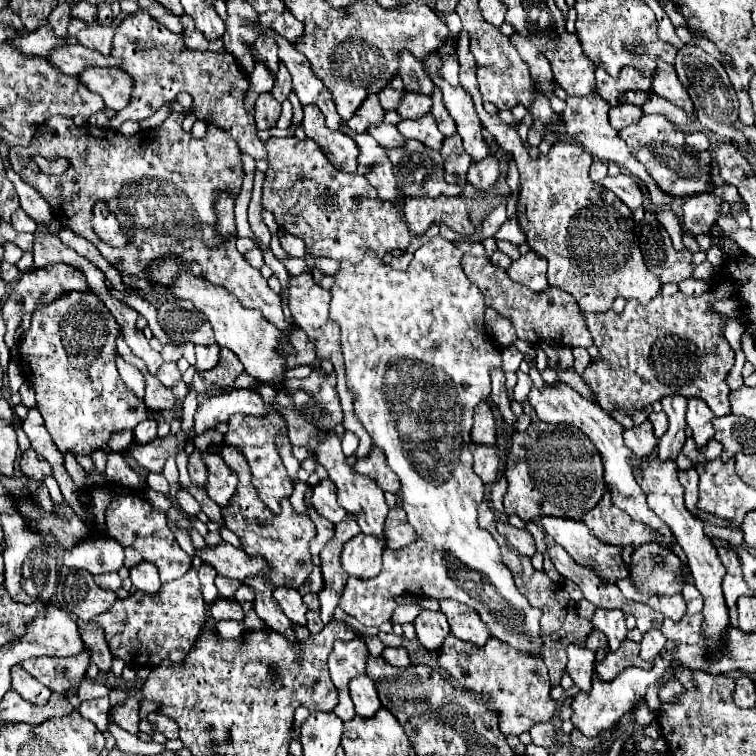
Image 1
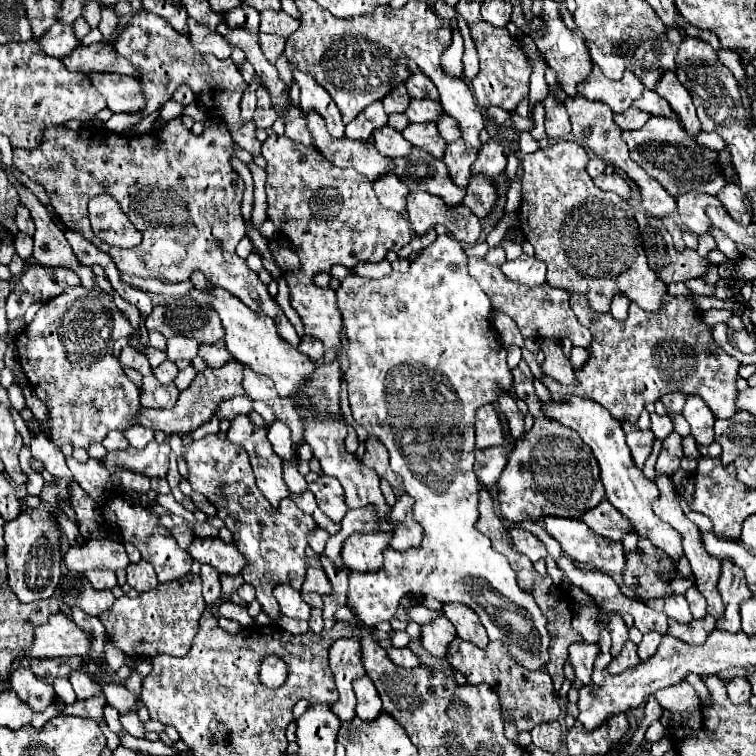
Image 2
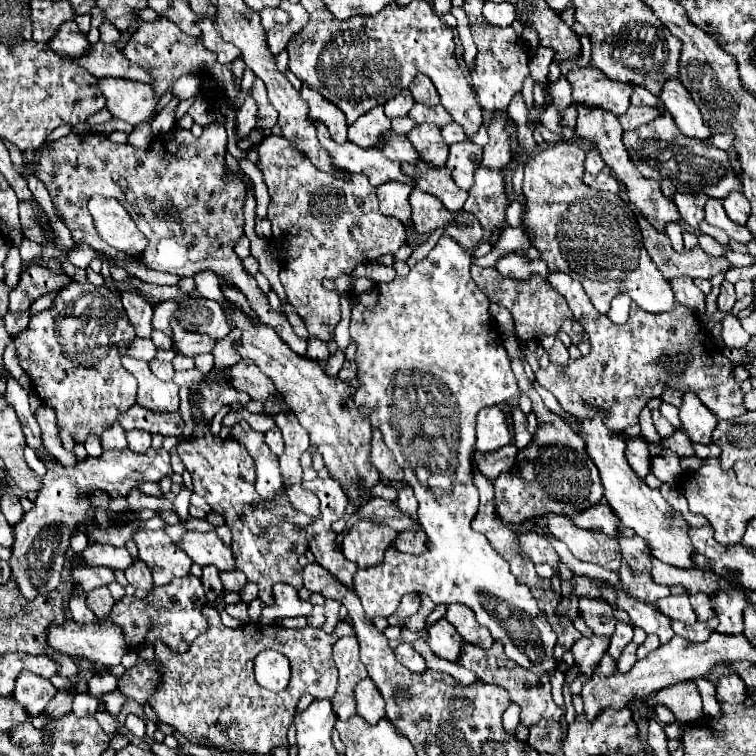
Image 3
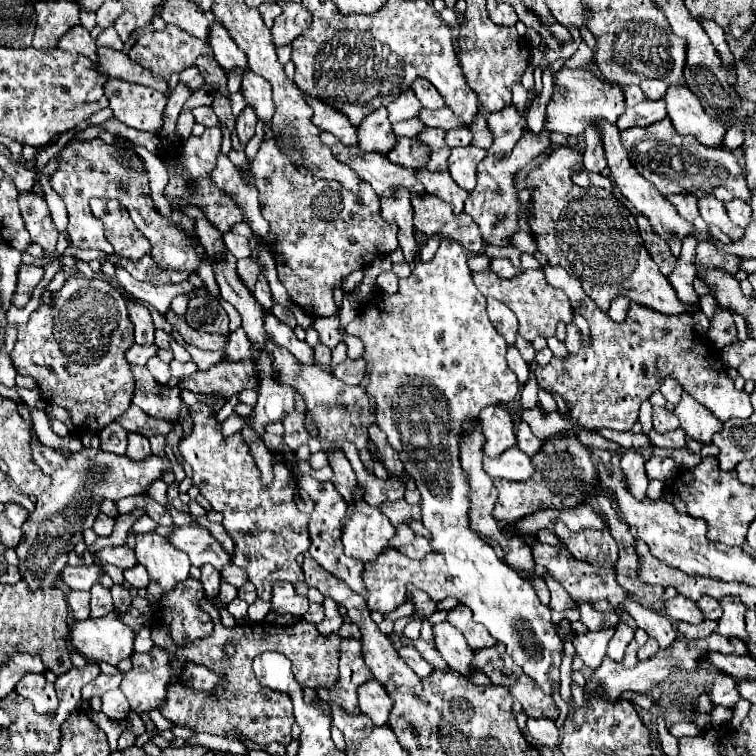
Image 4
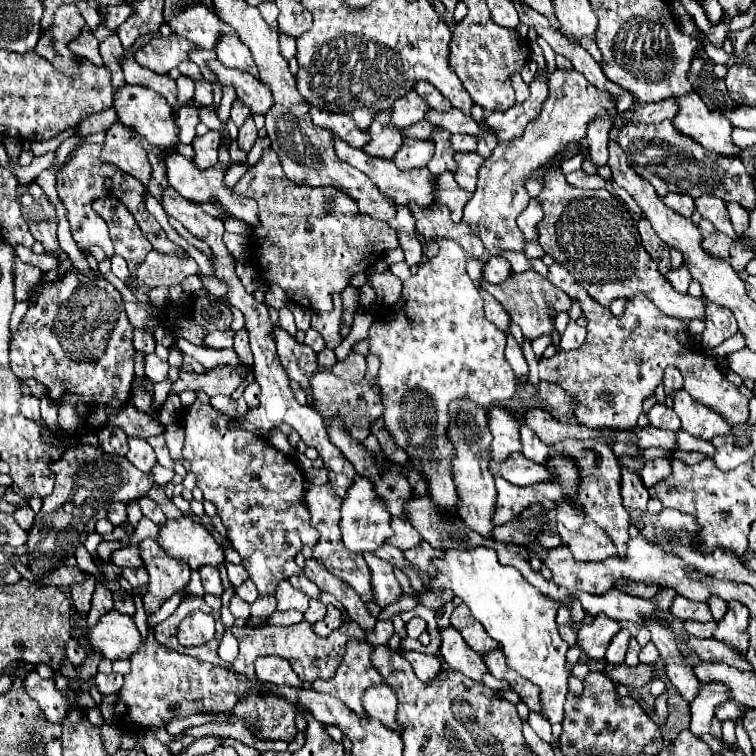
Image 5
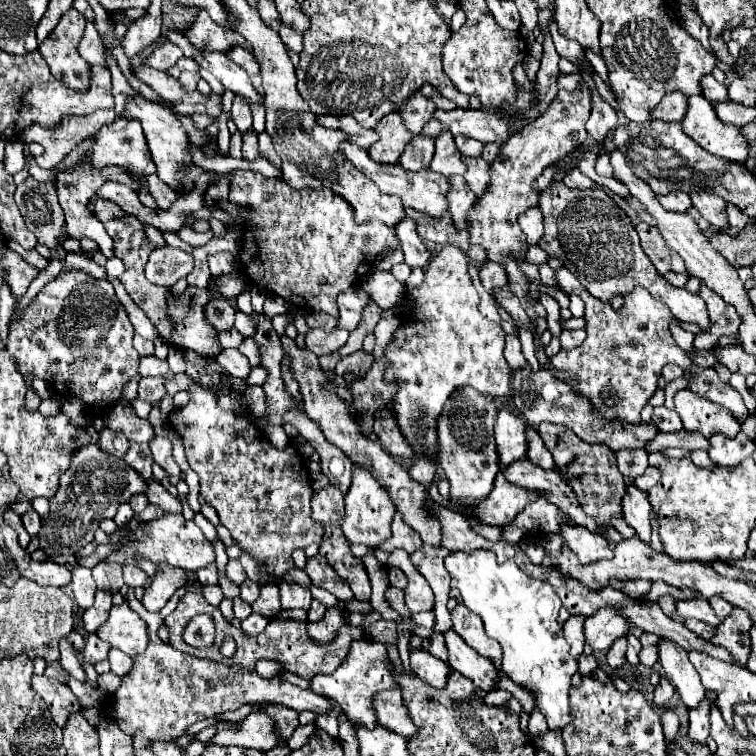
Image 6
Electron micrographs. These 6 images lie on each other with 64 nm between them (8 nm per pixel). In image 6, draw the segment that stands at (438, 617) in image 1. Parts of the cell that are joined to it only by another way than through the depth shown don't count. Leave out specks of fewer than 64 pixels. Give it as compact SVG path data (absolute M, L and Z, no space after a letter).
M454 630L444 634L446 638L446 648L448 648L448 660L452 670L464 674L470 678L478 688L492 692L498 690L498 678L500 670L496 664L484 656L480 656L474 648L470 648Z

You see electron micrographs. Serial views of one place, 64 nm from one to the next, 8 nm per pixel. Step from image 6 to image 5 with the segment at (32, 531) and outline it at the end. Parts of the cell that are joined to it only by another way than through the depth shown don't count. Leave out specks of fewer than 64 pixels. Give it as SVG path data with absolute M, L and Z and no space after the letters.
M24 506L24 508L20 508L18 512L14 512L14 518L16 518L16 522L18 522L26 532L30 532L30 528L34 526L36 512L34 512L30 506Z

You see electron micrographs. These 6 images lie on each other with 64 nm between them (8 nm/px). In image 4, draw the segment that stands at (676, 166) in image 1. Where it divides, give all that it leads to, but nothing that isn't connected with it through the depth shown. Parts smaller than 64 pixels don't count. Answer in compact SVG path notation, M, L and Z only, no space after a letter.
M668 118L644 126L644 128L626 128L620 132L622 146L626 148L634 168L650 180L662 196L668 194L692 194L696 198L714 196L720 202L730 202L734 198L750 202L752 192L746 184L744 172L730 150L724 148L706 148L694 138L680 136Z

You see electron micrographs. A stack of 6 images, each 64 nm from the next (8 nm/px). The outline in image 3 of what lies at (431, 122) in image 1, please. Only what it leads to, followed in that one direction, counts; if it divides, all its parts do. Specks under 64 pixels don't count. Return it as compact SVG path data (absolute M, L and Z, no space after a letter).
M418 124L410 134L410 142L422 152L422 160L428 166L444 168L448 158L448 144L444 142L440 128L434 128L432 124Z

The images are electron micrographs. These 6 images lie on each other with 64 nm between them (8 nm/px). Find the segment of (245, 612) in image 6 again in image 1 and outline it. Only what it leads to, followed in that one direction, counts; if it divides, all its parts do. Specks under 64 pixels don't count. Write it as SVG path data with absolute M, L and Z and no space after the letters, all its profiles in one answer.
M218 598L210 608L210 616L214 620L244 620L244 610L234 600Z

